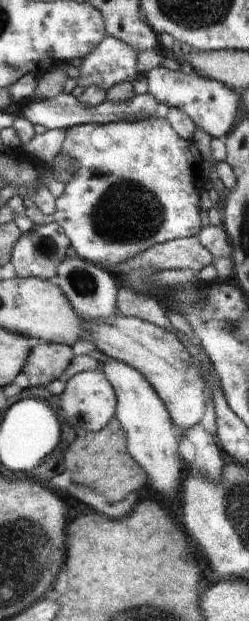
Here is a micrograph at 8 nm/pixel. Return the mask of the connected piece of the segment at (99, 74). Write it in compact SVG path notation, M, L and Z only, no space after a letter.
M107 33L102 43L77 64L81 72L77 85L84 86L85 88L89 85L97 85L107 90L123 81L130 81L132 83L136 79L136 57L138 55L136 55L133 46L129 46L126 42L120 41Z

